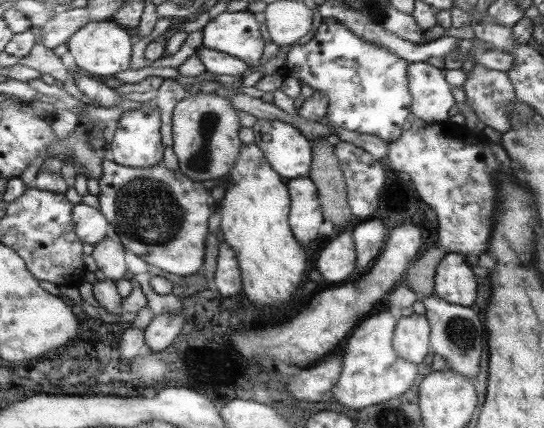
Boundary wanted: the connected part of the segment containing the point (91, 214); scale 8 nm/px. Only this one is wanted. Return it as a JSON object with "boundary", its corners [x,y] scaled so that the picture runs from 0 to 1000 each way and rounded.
{"boundary":[[[156,474],[140,479],[136,514],[142,544],[153,558],[154,568],[175,575],[200,554],[202,516],[189,498],[189,491],[186,491],[186,484],[178,488]]]}

